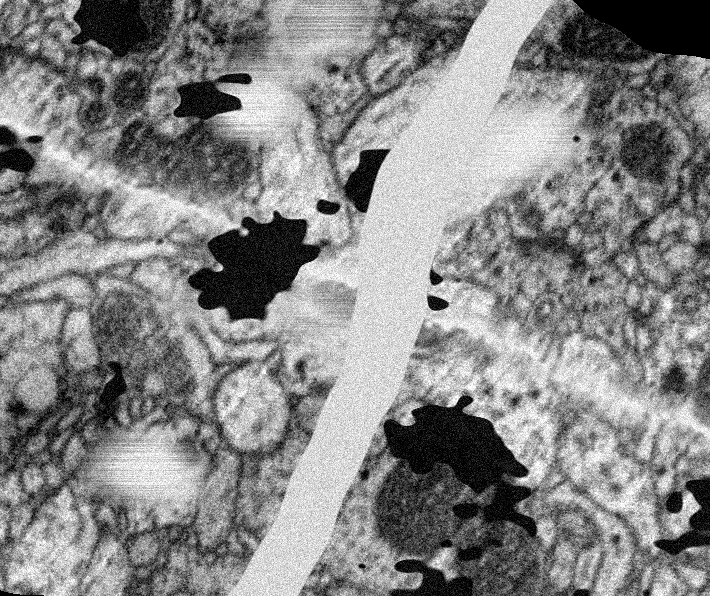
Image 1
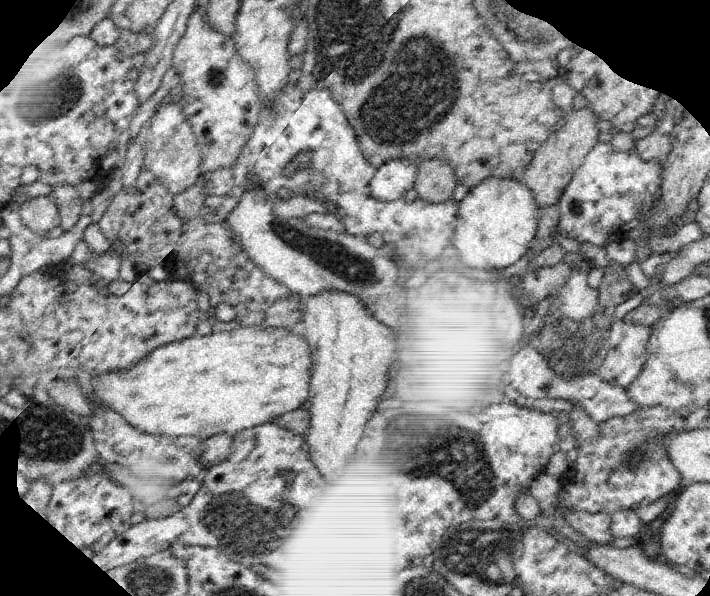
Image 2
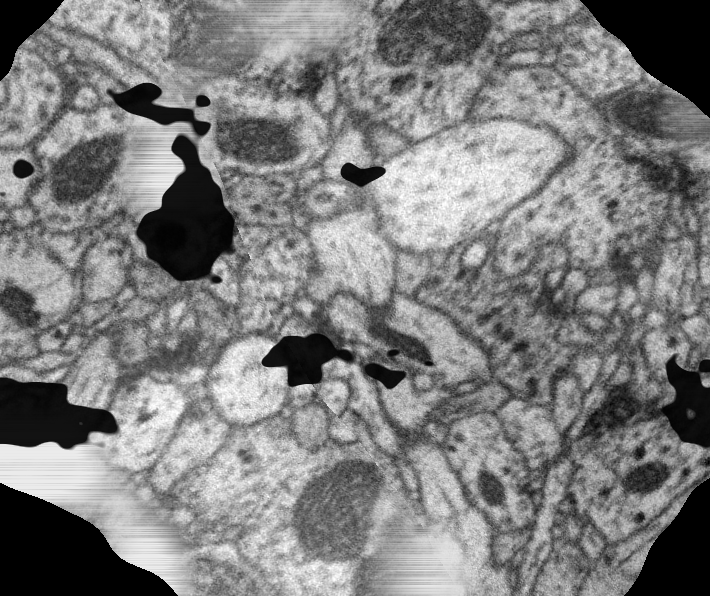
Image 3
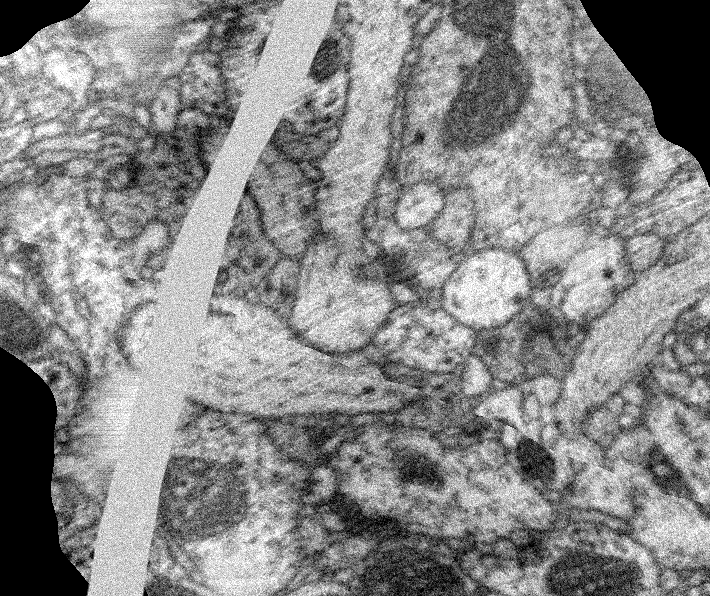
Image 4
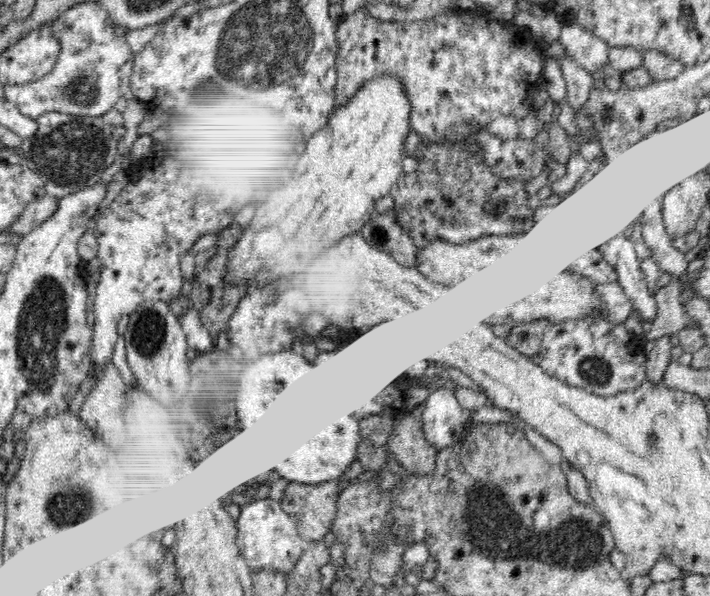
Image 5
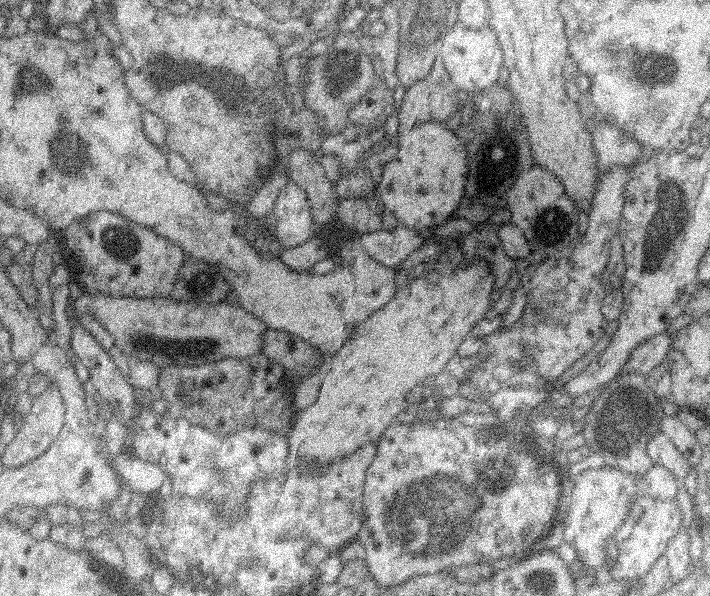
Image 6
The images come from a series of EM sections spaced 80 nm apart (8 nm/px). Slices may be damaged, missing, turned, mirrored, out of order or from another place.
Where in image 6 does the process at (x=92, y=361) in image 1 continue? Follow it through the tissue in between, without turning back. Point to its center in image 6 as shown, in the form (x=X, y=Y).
(x=615, y=151)

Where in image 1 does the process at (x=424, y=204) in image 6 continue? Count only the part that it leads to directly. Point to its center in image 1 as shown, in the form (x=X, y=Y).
(x=252, y=411)

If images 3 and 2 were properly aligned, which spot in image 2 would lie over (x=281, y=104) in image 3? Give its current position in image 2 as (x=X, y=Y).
(x=411, y=482)

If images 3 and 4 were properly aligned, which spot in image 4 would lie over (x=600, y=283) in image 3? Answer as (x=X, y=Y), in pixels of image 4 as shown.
(x=87, y=157)

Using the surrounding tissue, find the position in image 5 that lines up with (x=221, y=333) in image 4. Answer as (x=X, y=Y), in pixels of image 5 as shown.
(x=397, y=138)

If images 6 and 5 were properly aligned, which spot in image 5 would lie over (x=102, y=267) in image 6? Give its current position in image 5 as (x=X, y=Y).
(x=608, y=344)

